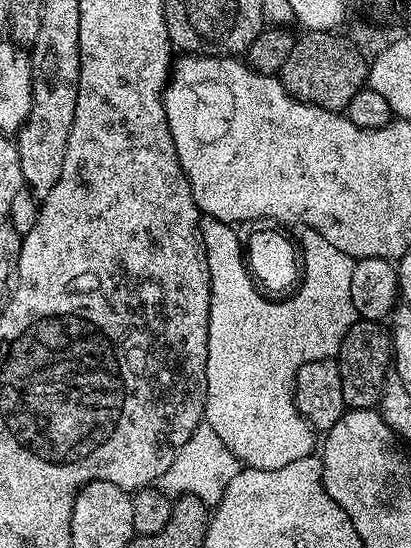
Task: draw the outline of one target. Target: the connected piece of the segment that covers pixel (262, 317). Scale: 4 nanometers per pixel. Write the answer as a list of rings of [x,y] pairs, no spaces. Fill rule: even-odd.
[[[217,220],[199,223],[211,278],[205,423],[200,424],[189,441],[181,447],[161,480],[164,494],[171,497],[193,495],[208,505],[218,503],[229,481],[241,469],[241,464],[244,468],[272,471],[281,469],[281,465],[289,465],[289,461],[301,461],[301,457],[316,450],[316,432],[299,414],[295,404],[295,378],[301,365],[338,356],[341,341],[357,318],[350,301],[350,285],[356,260],[350,259],[345,253],[339,254],[335,247],[318,242],[308,245],[307,284],[302,294],[286,306],[268,306],[256,298],[248,286],[236,254],[236,241],[232,238],[235,228],[224,230],[221,223]]]

